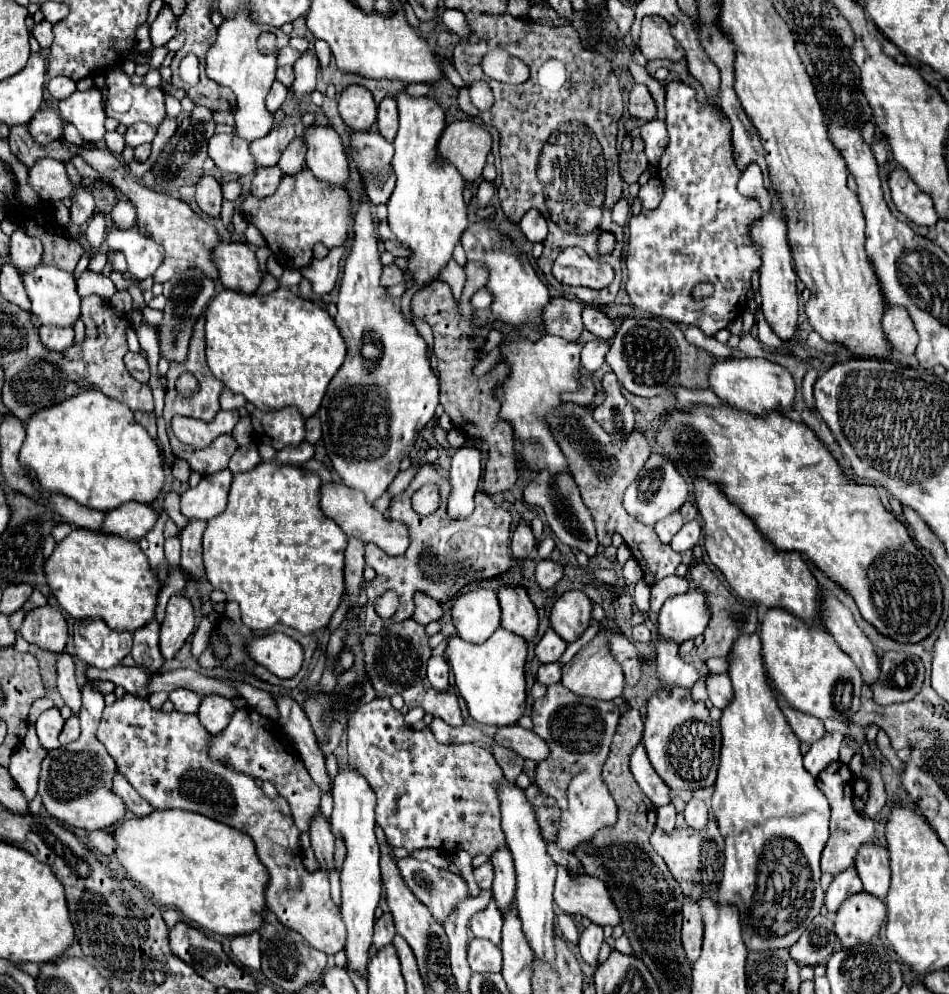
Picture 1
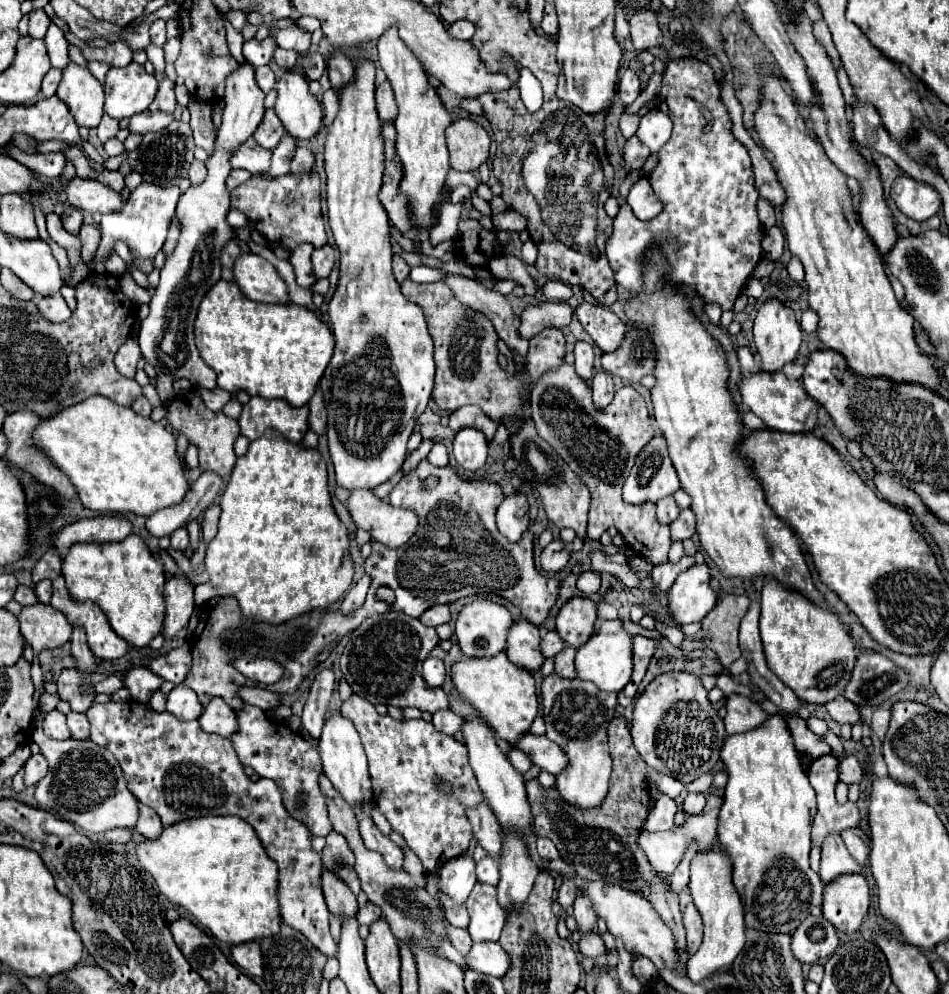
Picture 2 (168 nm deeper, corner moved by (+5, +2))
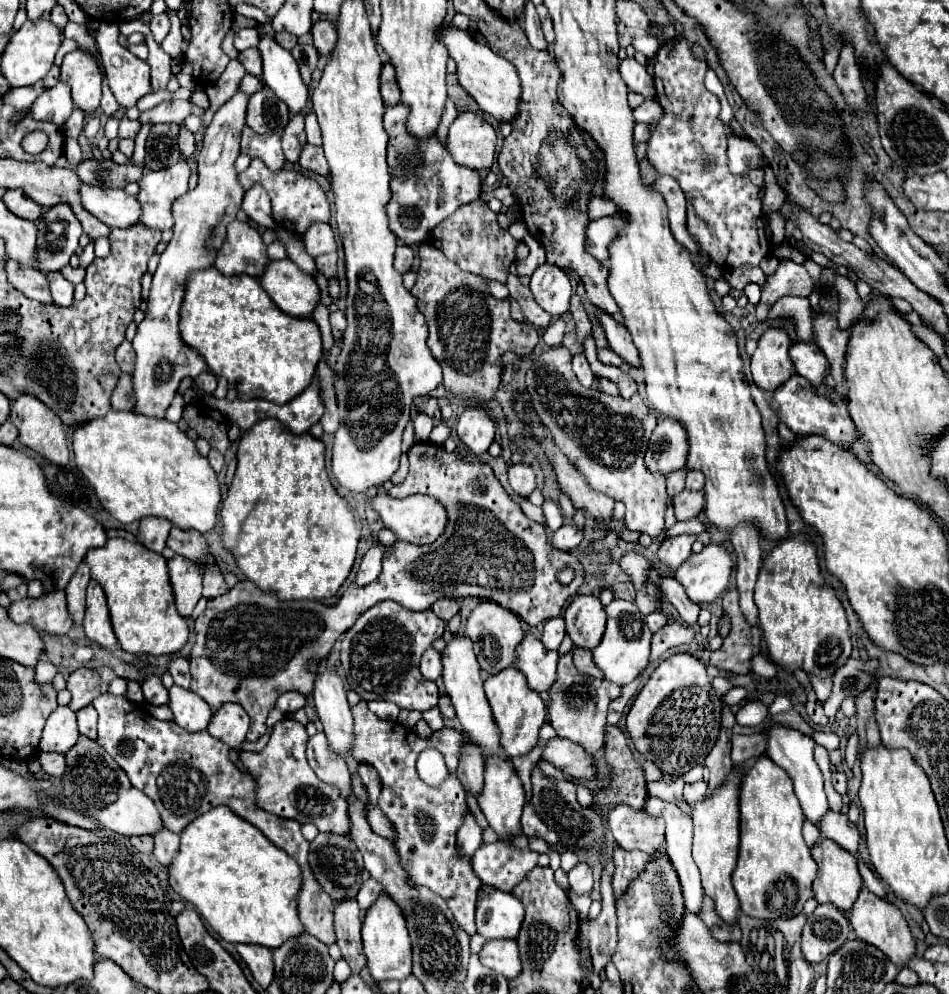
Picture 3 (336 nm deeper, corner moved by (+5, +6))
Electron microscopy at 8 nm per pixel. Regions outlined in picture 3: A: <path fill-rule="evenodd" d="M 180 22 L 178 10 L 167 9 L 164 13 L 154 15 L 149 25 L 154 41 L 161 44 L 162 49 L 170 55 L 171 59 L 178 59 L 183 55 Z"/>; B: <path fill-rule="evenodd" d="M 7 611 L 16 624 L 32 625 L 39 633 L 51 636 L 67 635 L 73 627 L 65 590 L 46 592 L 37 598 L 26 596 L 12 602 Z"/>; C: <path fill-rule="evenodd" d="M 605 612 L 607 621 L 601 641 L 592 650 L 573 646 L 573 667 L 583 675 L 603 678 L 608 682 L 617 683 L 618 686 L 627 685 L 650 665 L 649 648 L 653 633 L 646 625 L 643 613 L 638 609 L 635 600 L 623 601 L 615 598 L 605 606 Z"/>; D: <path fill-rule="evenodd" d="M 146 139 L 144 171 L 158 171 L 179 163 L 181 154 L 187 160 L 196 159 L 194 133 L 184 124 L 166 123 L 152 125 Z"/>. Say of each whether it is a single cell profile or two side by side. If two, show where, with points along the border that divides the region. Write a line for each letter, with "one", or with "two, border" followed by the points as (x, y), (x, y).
A: two, border (165, 11), (170, 26), (161, 43)
B: one
C: two, border (591, 650), (592, 661), (603, 677)
D: two, border (181, 124), (178, 132), (178, 145), (181, 153)

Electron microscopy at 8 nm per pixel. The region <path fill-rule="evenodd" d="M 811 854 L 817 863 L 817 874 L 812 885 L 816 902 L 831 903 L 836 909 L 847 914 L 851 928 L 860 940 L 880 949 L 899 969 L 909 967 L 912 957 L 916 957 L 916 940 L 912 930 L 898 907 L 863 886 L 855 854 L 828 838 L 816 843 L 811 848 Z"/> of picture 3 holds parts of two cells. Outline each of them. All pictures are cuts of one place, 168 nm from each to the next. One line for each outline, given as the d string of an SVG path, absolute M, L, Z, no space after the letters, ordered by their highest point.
M823 838L816 843L811 848L811 854L817 863L817 874L812 885L814 899L818 904L831 903L842 913L848 914L852 905L858 900L858 894L863 886L855 854L828 838Z
M862 886L858 900L855 901L847 914L851 928L854 929L857 937L880 949L899 969L909 967L912 957L916 957L916 940L906 919L900 912L894 904L871 893L868 887Z

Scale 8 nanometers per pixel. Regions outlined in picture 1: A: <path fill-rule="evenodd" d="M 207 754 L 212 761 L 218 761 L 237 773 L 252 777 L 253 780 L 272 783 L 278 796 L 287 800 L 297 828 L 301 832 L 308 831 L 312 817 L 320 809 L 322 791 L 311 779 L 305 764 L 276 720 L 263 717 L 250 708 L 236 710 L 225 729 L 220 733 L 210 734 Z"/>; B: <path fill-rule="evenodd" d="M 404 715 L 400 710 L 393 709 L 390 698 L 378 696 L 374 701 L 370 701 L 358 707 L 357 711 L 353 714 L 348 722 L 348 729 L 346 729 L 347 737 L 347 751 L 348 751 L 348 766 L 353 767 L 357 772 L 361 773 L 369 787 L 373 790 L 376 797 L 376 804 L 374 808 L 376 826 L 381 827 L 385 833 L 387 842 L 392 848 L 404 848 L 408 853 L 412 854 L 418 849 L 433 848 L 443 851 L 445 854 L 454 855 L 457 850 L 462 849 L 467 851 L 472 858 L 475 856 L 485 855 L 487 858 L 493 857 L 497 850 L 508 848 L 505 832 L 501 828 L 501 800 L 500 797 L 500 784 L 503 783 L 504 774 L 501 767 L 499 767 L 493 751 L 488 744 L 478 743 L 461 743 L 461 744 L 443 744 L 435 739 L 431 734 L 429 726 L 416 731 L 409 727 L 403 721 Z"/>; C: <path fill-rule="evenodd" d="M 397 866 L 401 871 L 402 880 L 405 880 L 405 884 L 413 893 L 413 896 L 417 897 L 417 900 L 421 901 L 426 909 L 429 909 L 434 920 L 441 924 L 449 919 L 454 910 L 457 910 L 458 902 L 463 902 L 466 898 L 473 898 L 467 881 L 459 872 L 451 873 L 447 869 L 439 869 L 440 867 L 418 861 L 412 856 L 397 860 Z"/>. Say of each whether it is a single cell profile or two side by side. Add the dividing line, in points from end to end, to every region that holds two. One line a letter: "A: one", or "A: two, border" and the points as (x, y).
A: one
B: one
C: one

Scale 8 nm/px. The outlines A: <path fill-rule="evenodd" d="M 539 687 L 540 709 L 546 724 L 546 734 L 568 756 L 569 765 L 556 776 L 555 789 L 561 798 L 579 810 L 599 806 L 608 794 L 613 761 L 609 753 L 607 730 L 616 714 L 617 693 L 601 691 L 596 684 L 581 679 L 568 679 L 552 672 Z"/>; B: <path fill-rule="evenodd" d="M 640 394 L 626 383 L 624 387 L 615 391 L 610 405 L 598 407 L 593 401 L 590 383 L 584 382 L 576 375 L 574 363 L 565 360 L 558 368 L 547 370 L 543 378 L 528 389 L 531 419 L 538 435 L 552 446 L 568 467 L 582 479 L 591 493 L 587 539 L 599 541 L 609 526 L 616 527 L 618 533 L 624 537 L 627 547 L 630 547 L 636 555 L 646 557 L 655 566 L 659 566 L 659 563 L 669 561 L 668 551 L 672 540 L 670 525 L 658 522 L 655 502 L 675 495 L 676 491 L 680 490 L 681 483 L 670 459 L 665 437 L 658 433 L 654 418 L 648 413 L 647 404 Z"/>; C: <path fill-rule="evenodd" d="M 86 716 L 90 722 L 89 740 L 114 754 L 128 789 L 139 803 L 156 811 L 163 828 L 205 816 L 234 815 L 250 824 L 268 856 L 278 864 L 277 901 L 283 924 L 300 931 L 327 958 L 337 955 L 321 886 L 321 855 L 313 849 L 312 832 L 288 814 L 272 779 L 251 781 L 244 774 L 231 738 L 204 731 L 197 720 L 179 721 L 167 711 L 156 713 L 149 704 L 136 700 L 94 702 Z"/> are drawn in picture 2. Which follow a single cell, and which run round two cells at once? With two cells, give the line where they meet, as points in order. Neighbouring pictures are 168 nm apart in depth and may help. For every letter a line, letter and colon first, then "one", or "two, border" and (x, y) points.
A: one
B: two, border (657, 432), (637, 454), (623, 482), (621, 492), (623, 499), (628, 503), (654, 502)
C: one

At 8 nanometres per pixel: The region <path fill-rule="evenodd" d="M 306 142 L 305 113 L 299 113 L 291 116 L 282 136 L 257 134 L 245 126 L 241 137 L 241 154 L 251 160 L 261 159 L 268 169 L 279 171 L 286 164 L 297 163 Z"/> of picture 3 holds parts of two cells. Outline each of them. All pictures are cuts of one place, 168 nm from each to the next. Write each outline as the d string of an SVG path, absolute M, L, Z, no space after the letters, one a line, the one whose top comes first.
M305 113L291 116L281 136L281 146L286 164L297 163L301 148L307 142Z
M245 126L241 137L241 154L251 160L261 159L272 171L279 171L286 165L281 146L281 136L272 134L257 134Z

